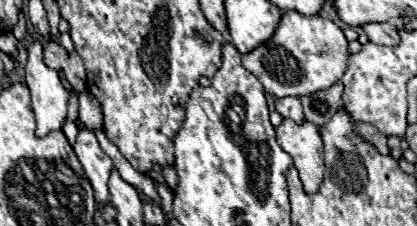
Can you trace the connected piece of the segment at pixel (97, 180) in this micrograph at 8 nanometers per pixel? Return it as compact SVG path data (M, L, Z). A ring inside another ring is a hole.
M80 130L76 144L74 144L74 152L80 160L80 164L84 166L84 172L94 188L94 198L98 204L106 204L108 202L108 176L112 170L112 160L102 152L96 136L88 130Z

